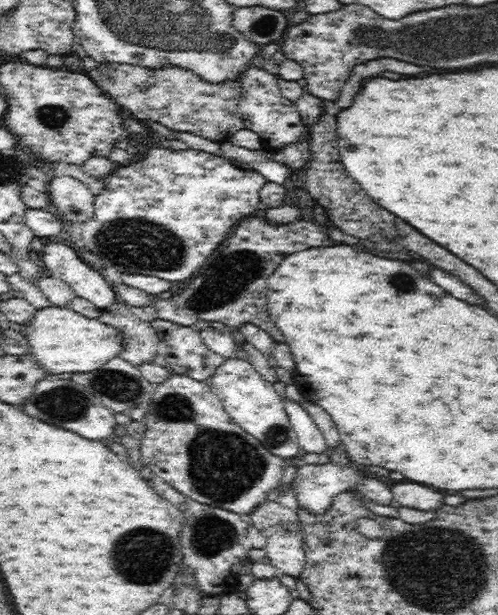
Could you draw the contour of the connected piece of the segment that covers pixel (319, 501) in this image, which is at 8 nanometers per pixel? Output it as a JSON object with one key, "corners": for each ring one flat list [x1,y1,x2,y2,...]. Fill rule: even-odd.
{"corners":[[330,462,300,467,292,484,300,507,314,514,323,514,336,495,354,489,366,477,366,470,355,464,341,467]]}

